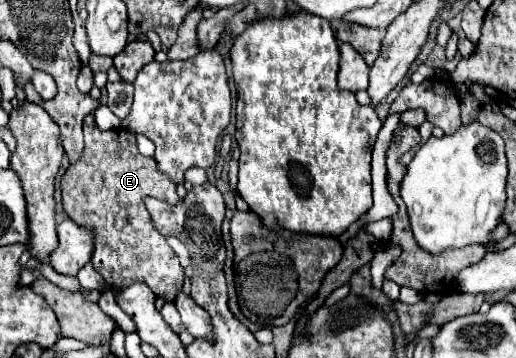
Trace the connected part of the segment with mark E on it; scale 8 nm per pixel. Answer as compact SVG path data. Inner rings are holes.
M93 116L83 122L85 150L77 162L71 162L61 176L63 206L69 218L93 232L93 266L105 278L109 288L123 290L133 282L145 282L155 294L163 294L165 300L173 300L183 284L183 268L165 242L165 236L153 228L149 210L145 210L143 198L153 196L167 204L177 204L177 186L169 176L157 172L157 162L143 156L137 150L135 134L119 128L101 132L97 130ZM121 136L119 141L115 138ZM128 143L129 146L127 146Z

